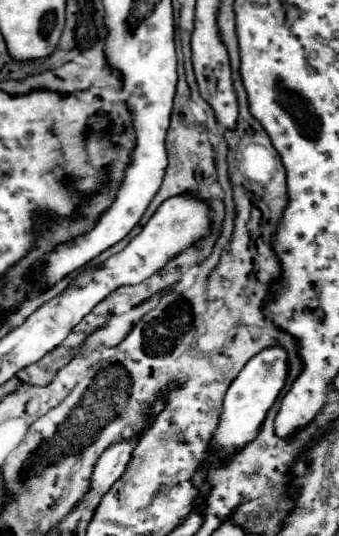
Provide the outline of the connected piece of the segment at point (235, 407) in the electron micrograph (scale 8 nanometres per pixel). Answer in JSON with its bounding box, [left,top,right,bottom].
[206,345,288,465]

